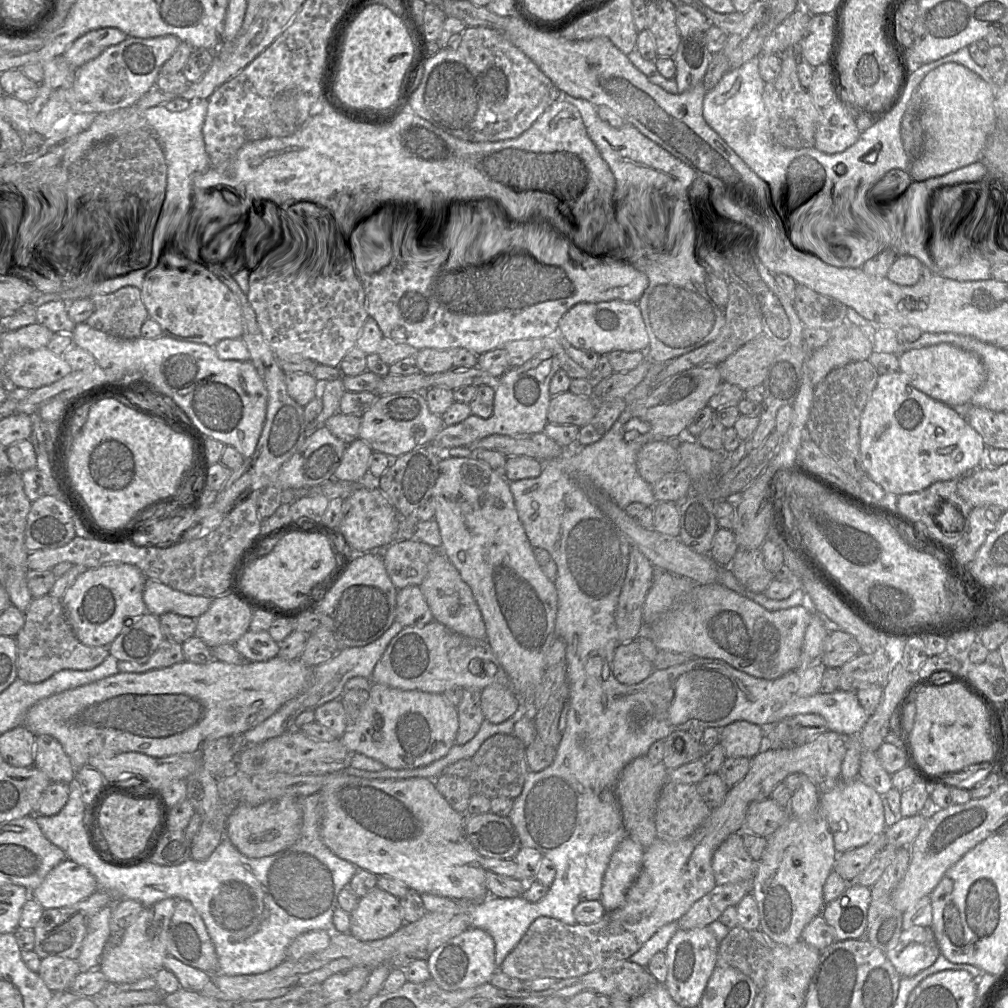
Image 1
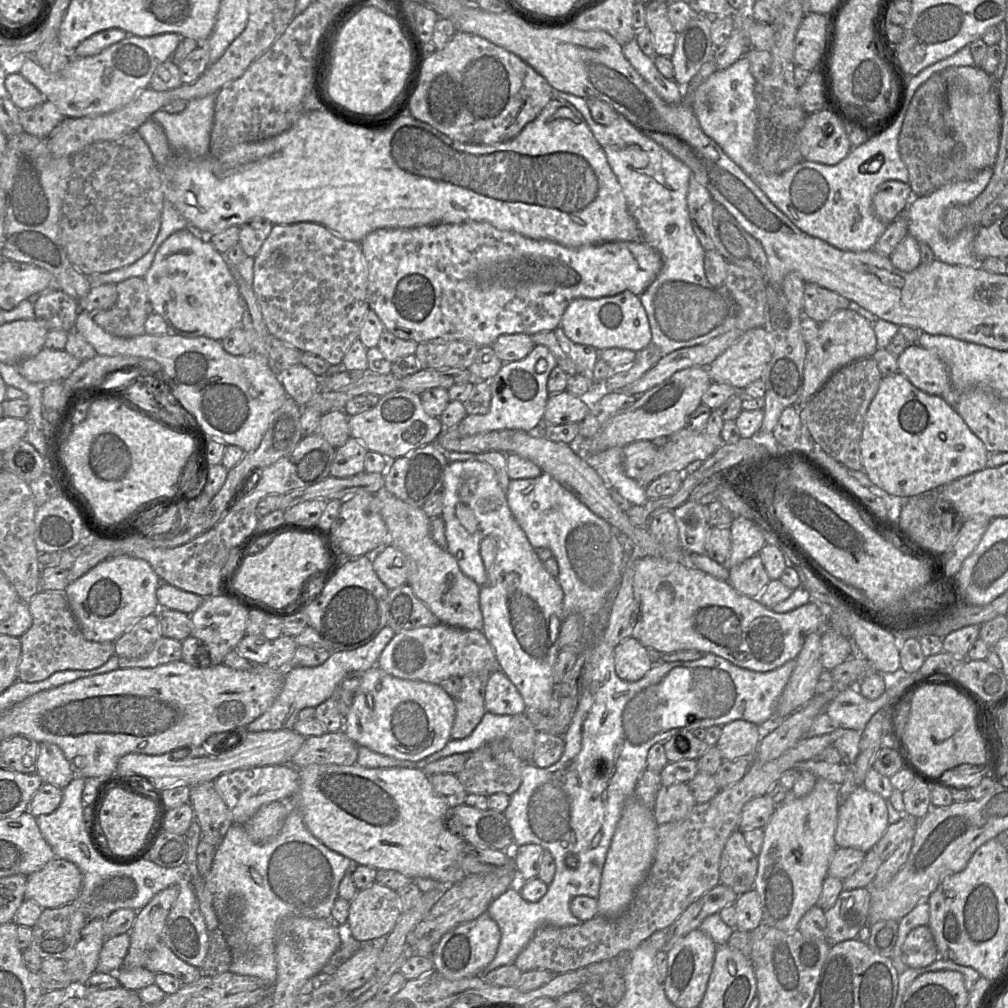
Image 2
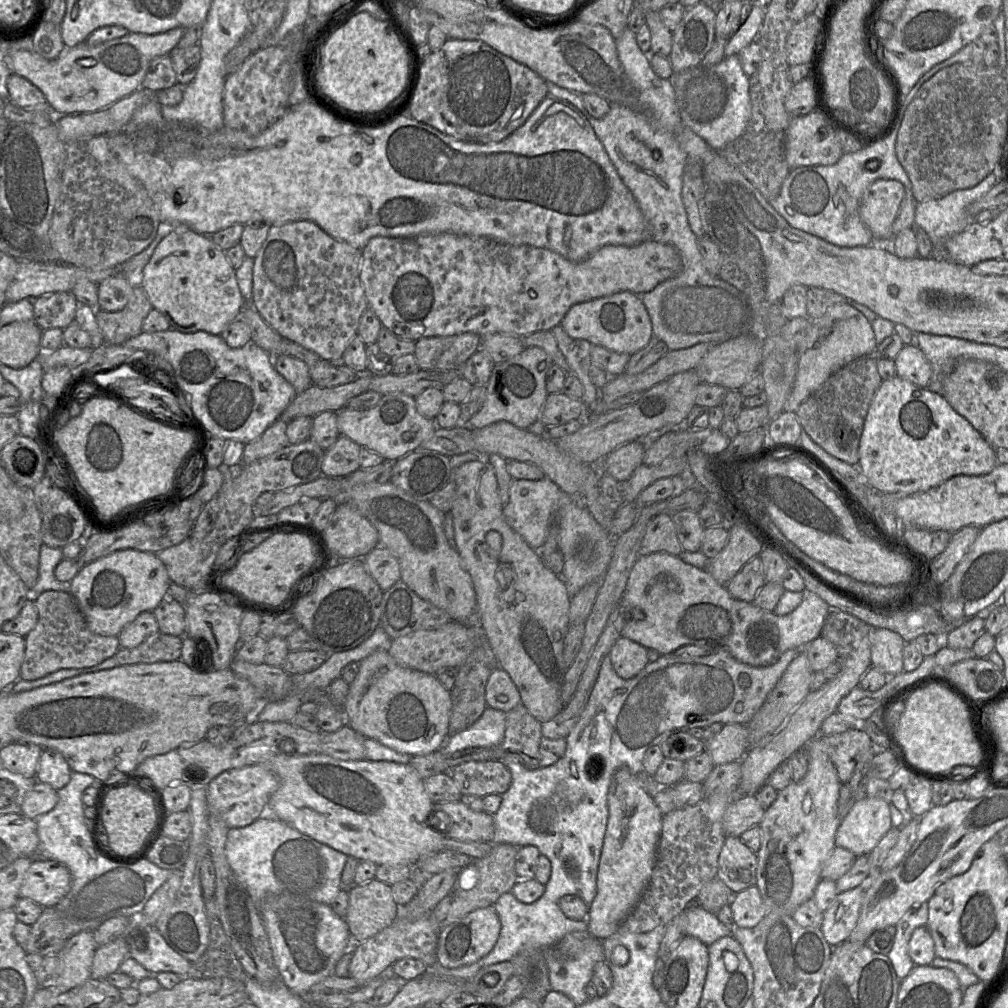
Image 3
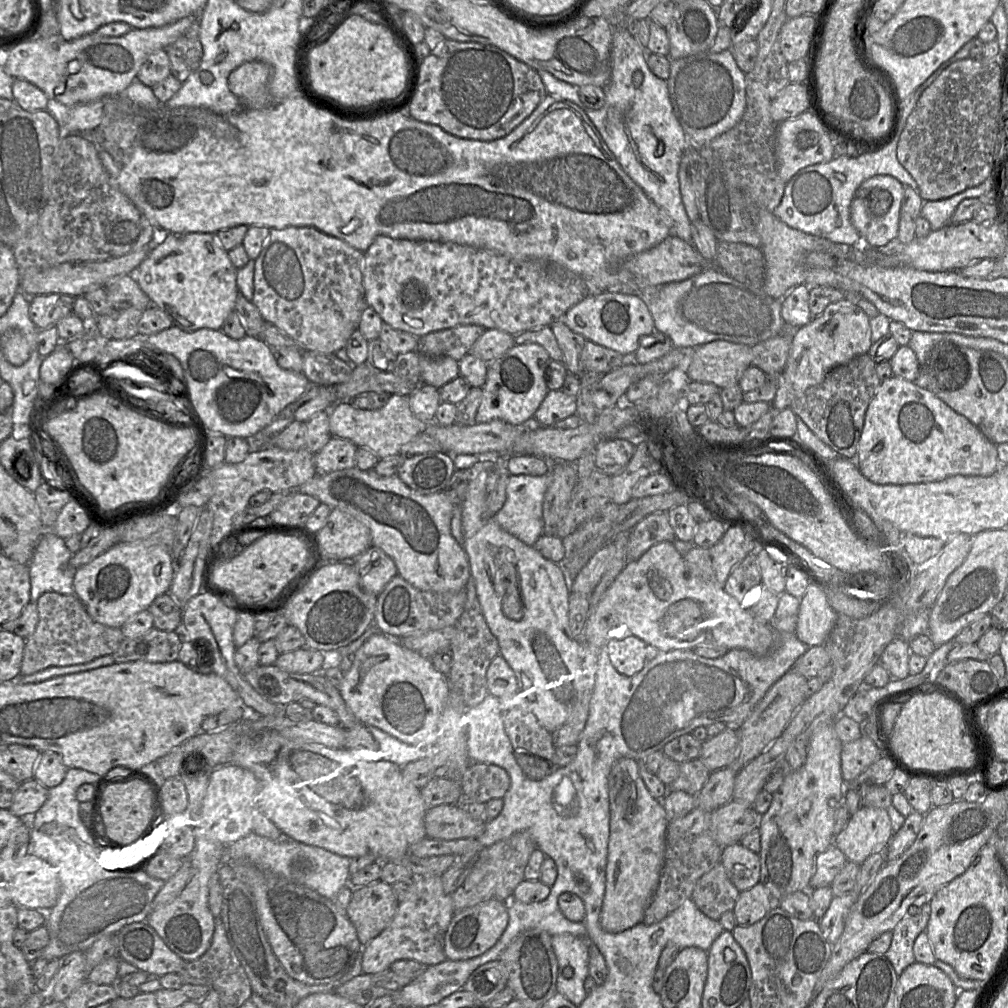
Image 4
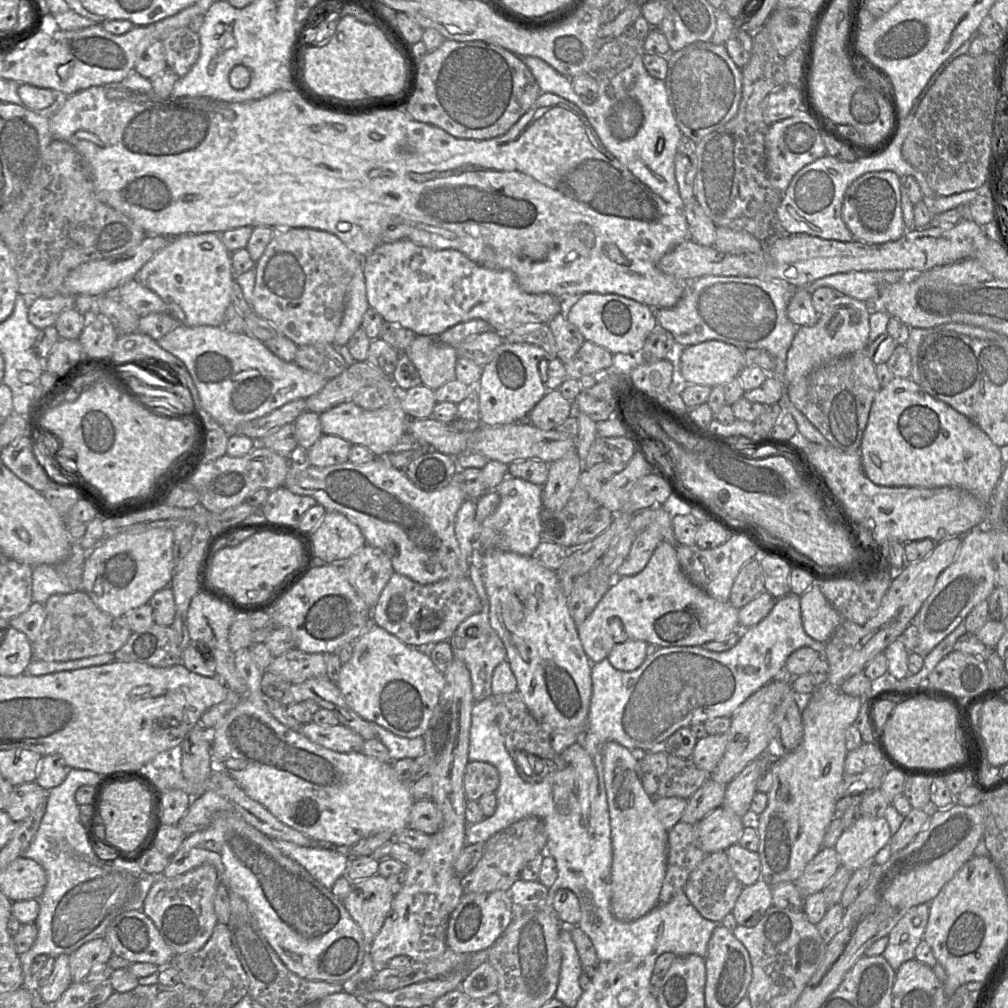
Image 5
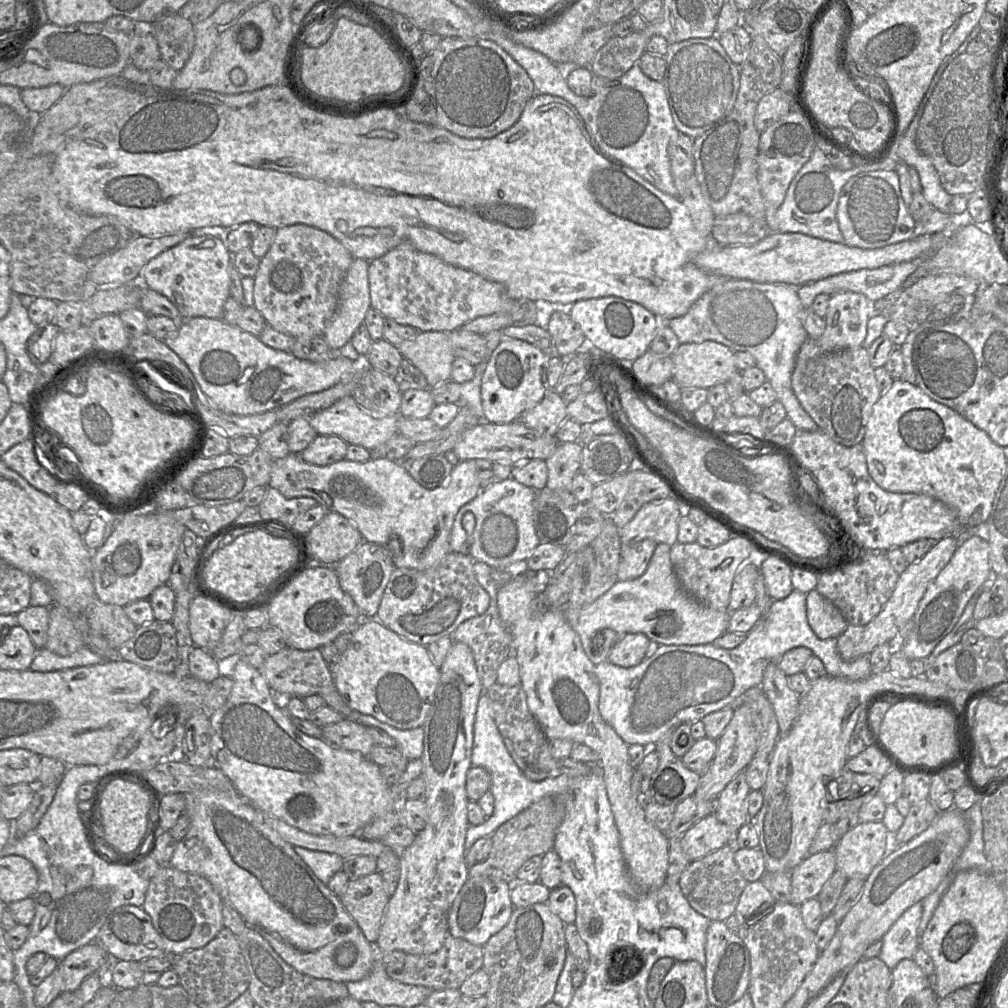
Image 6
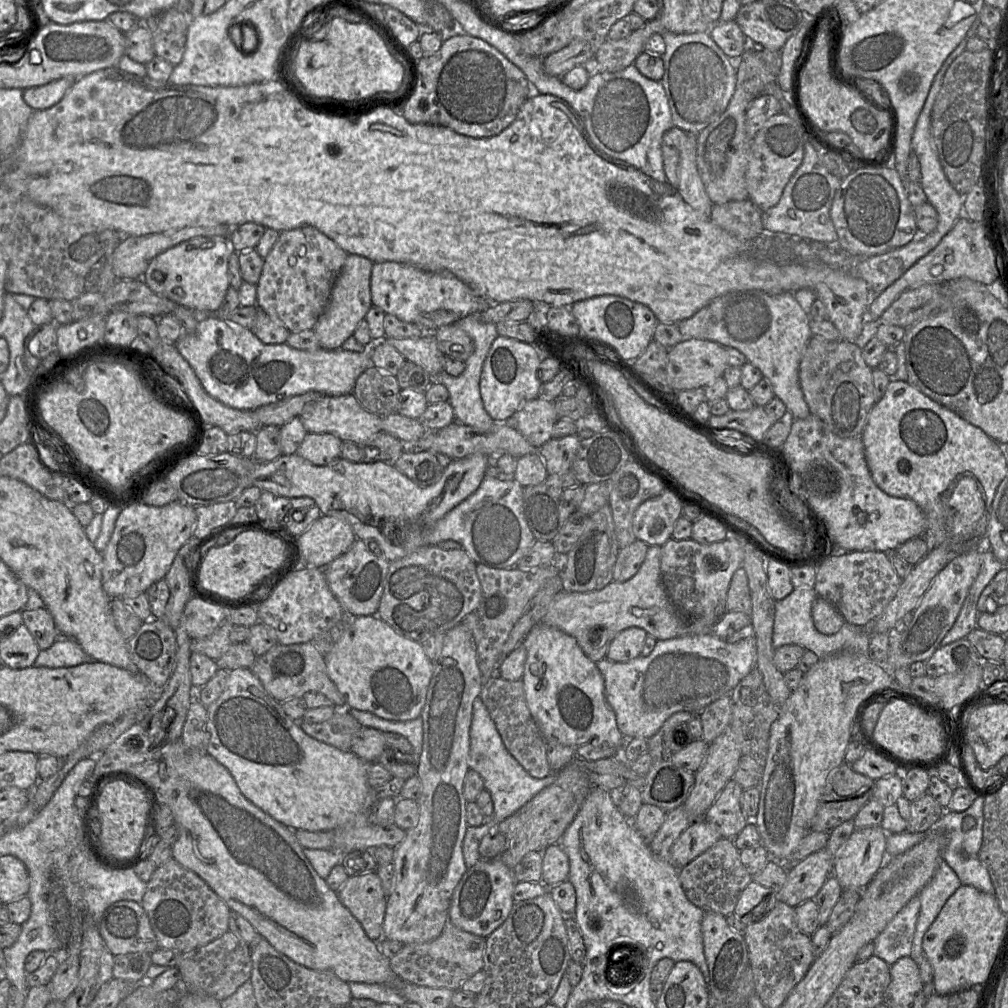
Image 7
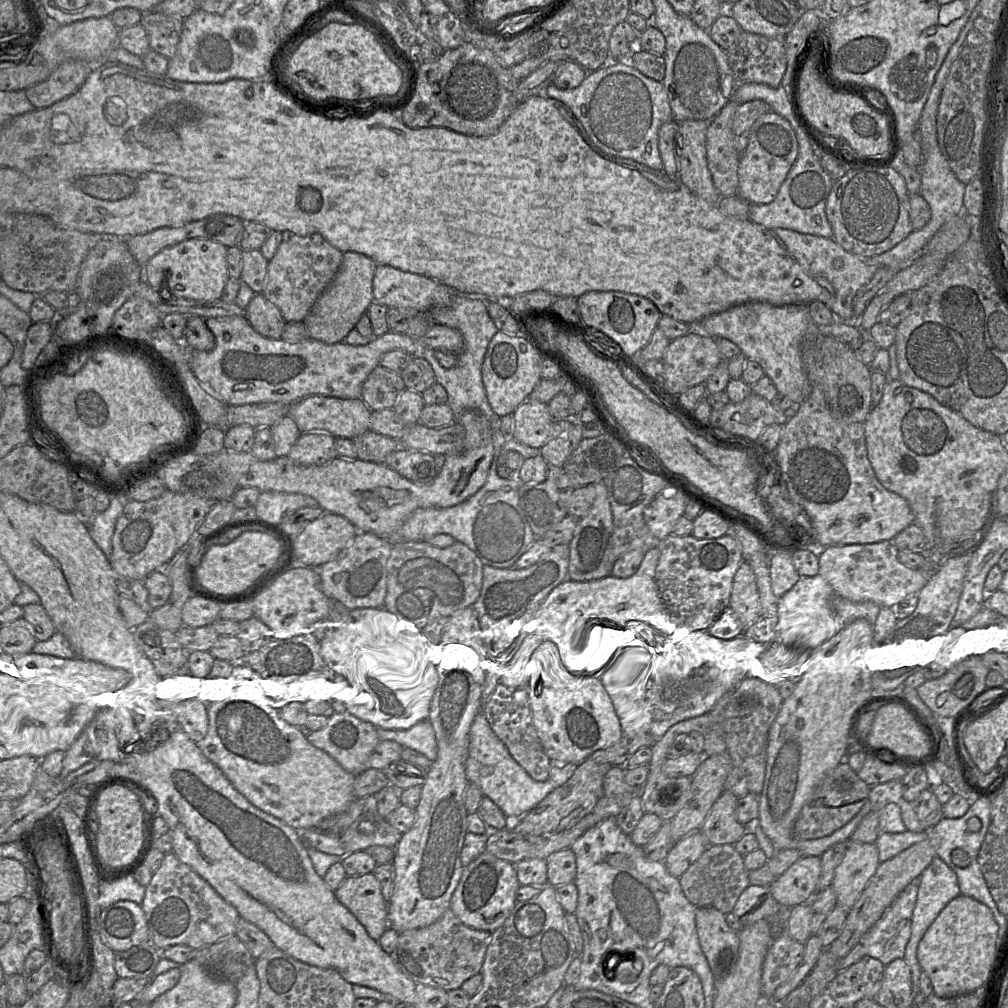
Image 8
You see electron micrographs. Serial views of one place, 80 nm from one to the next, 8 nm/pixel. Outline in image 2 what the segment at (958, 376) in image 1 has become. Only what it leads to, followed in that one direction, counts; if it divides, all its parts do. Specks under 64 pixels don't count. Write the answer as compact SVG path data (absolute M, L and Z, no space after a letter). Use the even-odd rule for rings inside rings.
M908 346L897 358L898 371L919 390L941 396L950 388L946 364L933 352L919 346Z

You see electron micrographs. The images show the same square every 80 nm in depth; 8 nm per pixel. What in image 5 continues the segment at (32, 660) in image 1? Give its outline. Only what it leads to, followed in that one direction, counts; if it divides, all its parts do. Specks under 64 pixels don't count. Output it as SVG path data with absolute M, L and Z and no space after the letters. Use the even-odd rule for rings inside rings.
M83 590L55 594L44 603L46 617L38 639L32 643L32 659L65 662L105 653L115 653L132 631L125 616L114 617L101 611Z

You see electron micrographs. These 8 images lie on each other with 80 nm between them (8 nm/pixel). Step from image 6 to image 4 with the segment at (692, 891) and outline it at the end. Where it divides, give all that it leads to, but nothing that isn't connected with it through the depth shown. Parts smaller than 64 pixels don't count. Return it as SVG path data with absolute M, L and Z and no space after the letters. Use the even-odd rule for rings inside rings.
M719 862L697 881L691 899L707 917L719 920L724 912L733 910L739 894Z

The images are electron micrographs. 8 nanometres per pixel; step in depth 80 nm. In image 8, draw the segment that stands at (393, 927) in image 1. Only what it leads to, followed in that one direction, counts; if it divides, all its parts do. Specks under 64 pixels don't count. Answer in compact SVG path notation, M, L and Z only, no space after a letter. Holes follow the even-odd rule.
M371 872L357 877L347 876L334 894L356 917L368 935L378 942L389 924L387 903L374 874Z

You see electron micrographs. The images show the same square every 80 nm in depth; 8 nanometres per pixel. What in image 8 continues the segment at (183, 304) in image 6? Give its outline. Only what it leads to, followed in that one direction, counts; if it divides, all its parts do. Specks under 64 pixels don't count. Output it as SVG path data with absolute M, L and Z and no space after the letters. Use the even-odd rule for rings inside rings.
M190 238L160 250L143 266L143 279L161 295L161 289L168 290L173 297L198 301L215 301L221 299L223 290L229 280L227 271L227 247L204 238Z

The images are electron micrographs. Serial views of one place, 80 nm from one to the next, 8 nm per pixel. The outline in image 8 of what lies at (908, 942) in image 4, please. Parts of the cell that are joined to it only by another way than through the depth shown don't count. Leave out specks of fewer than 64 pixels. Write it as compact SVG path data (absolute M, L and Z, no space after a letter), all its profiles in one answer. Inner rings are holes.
M919 879L912 881L894 900L881 918L860 941L866 955L880 960L885 966L895 959L903 959L911 937L912 916L918 896Z

